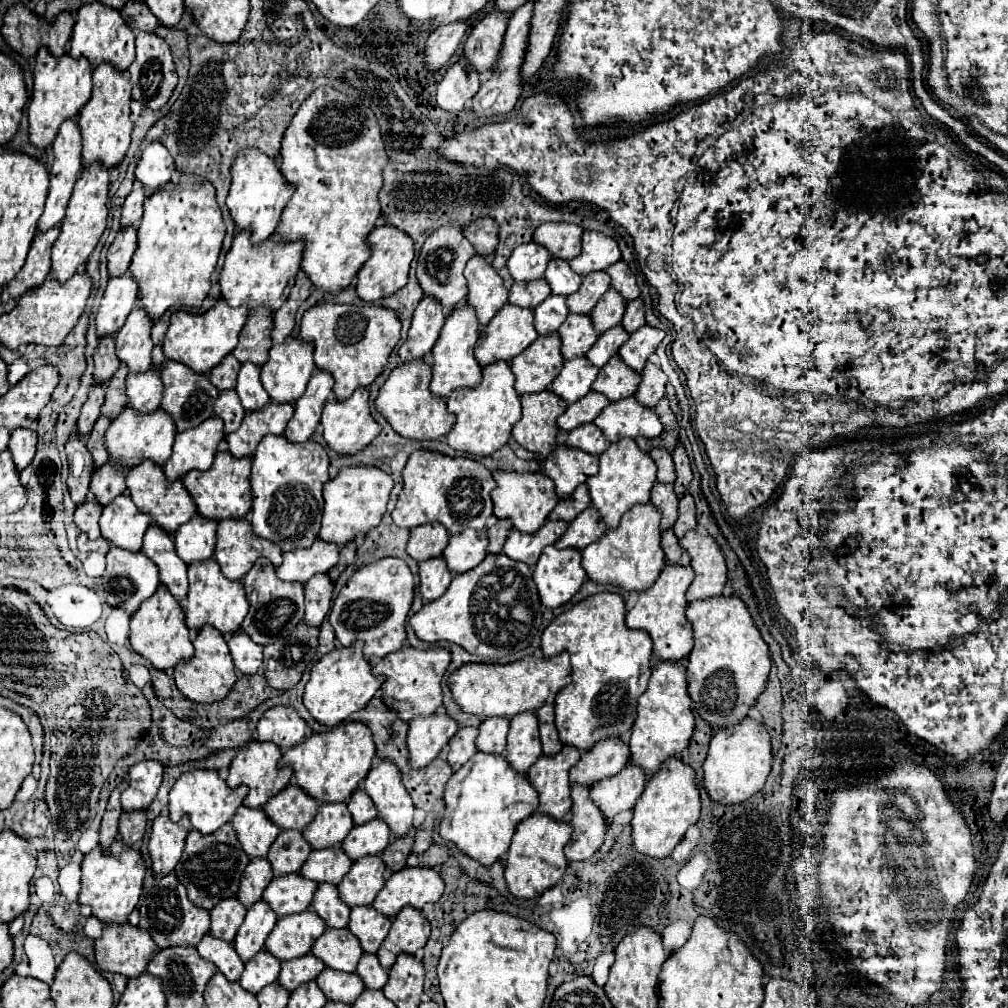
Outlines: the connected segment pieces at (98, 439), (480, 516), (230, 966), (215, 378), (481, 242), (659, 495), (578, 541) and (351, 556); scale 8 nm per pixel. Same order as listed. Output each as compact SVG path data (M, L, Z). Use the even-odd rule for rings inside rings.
M99 417L91 435L89 435L89 439L87 439L87 449L93 455L95 467L103 465L109 457L109 453L105 453L105 431L109 429L109 425L111 425L109 417Z
M417 449L409 455L403 469L403 489L393 509L393 521L399 527L419 527L425 523L439 521L447 527L449 535L455 535L467 527L485 529L487 517L493 513L489 493L495 489L491 471L469 457L449 457L437 451Z
M205 935L199 945L197 945L197 951L203 959L207 961L213 961L215 967L229 979L229 981L239 981L241 973L243 973L243 961L241 957L237 955L233 943L229 941L221 941L213 935Z
M229 353L229 357L225 357L225 361L221 361L221 365L215 365L209 371L209 379L217 389L233 389L237 383L237 373L239 373L241 363L233 357L233 353Z
M481 217L477 221L471 221L465 227L465 237L471 241L471 245L475 247L475 251L479 255L491 255L497 247L497 223L491 217Z
M657 483L651 491L651 503L655 507L659 507L659 511L663 513L663 519L661 519L661 531L673 527L673 523L677 521L679 517L679 497L675 495L673 491L673 485L661 485Z
M589 505L569 523L569 529L563 533L561 539L557 539L555 547L557 549L565 549L565 547L585 549L589 543L597 541L603 533L605 533L605 523L601 521L601 515L597 515L597 509Z
M351 541L349 545L343 545L341 547L341 555L339 555L339 563L333 567L333 569L329 569L329 577L335 581L353 561L355 561L355 551L357 551L357 543L355 541Z

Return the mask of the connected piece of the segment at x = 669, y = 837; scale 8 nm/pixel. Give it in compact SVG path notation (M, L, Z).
M671 757L661 765L657 777L651 777L645 785L643 795L637 799L633 809L633 847L651 857L667 857L673 847L683 839L685 831L697 823L701 811L701 797L697 787L697 773L681 757Z

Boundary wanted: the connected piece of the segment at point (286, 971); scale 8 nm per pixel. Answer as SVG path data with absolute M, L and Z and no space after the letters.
M307 953L305 957L297 957L293 961L281 961L279 983L287 991L293 991L299 985L315 979L323 969L325 969L325 965L321 965L321 961L317 961L311 953Z

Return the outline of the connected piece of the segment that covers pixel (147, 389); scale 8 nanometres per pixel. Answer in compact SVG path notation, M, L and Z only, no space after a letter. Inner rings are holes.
M161 367L127 375L127 405L137 411L153 411L161 405Z

